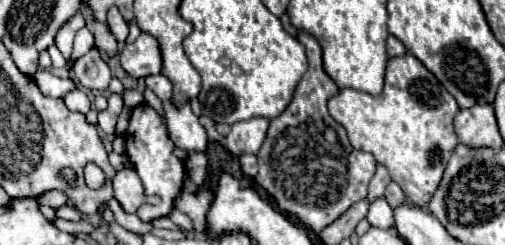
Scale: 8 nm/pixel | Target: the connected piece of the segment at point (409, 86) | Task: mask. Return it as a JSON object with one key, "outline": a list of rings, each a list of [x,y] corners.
{"outline":[[[405,53],[389,59],[385,87],[379,95],[345,87],[329,99],[327,107],[331,117],[345,127],[351,145],[369,151],[377,163],[385,165],[409,201],[415,205],[427,205],[431,201],[445,165],[459,143],[453,131],[453,117],[459,105],[415,55]]]}

